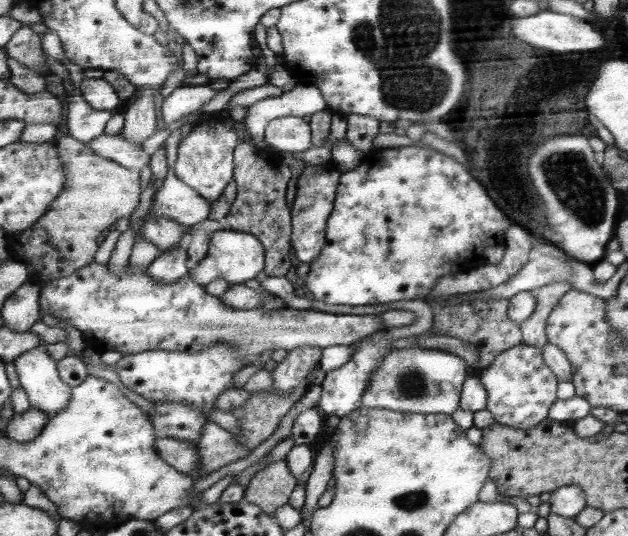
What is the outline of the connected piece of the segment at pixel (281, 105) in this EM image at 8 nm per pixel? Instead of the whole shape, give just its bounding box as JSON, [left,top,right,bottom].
[241,84,326,144]

